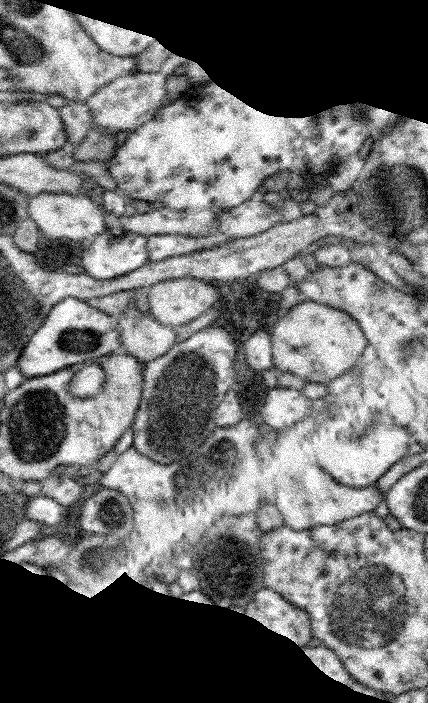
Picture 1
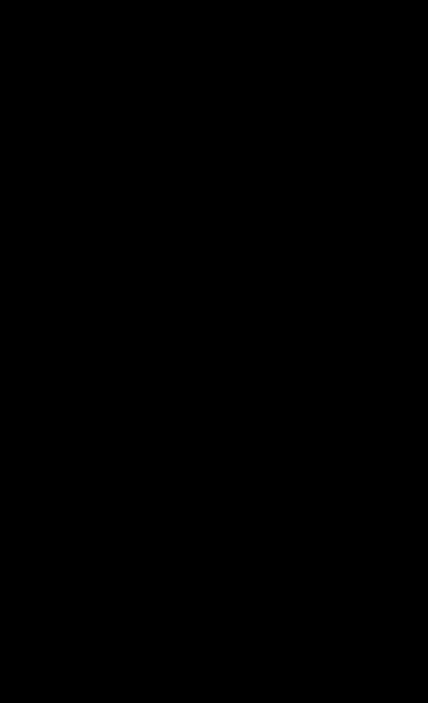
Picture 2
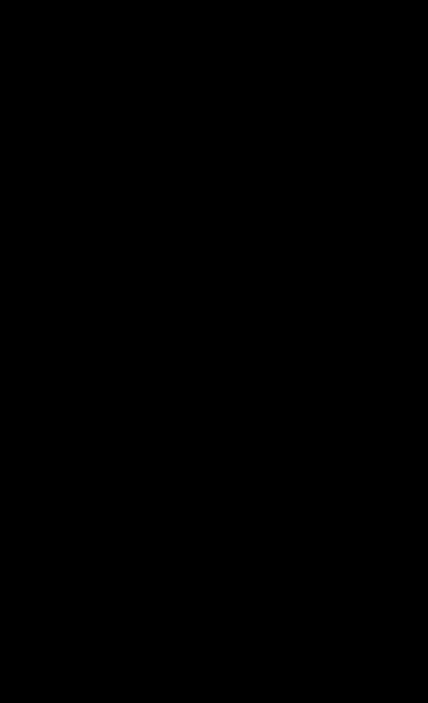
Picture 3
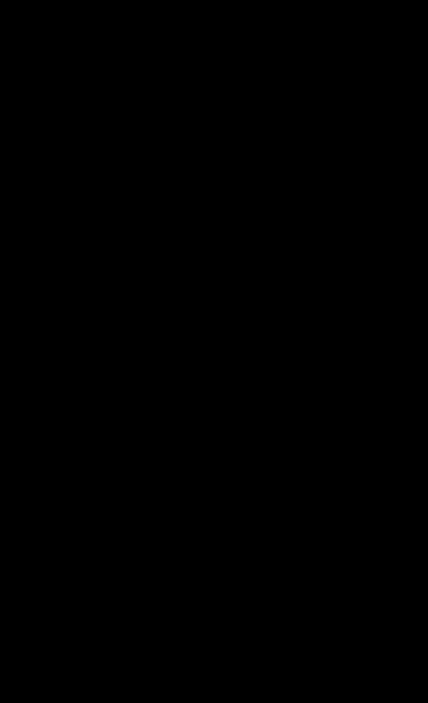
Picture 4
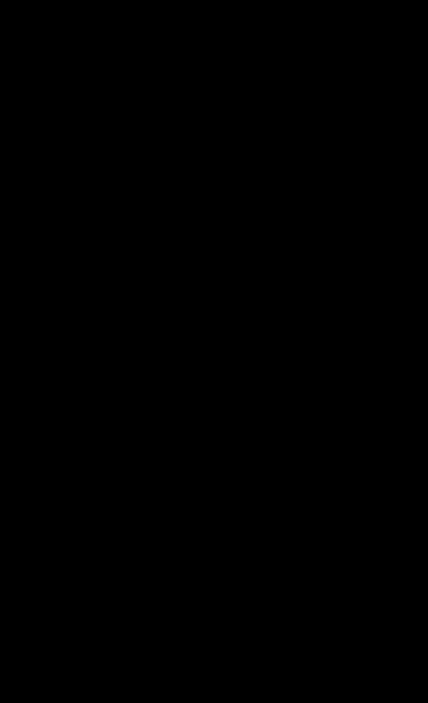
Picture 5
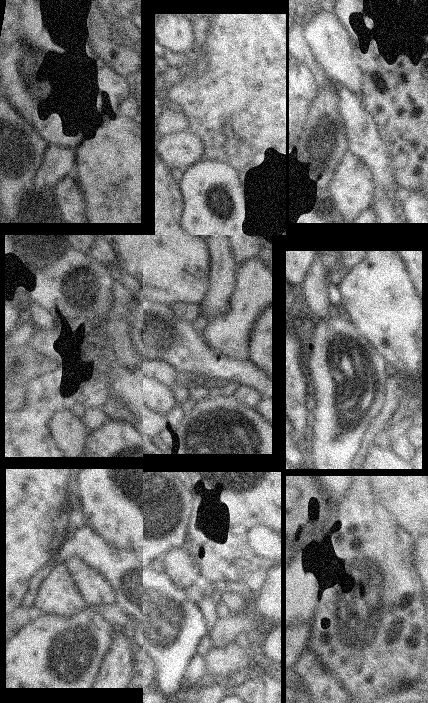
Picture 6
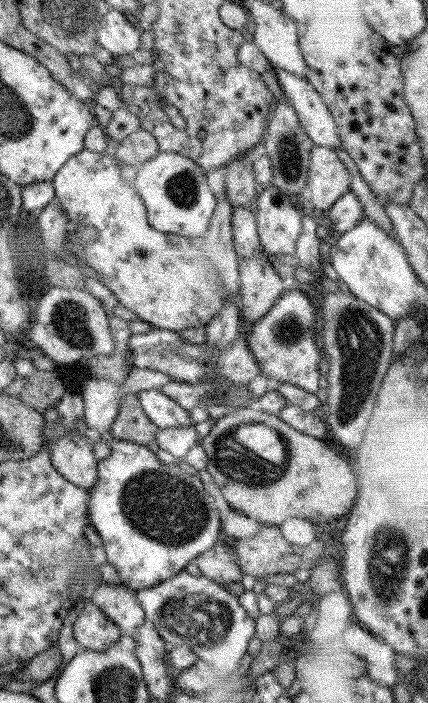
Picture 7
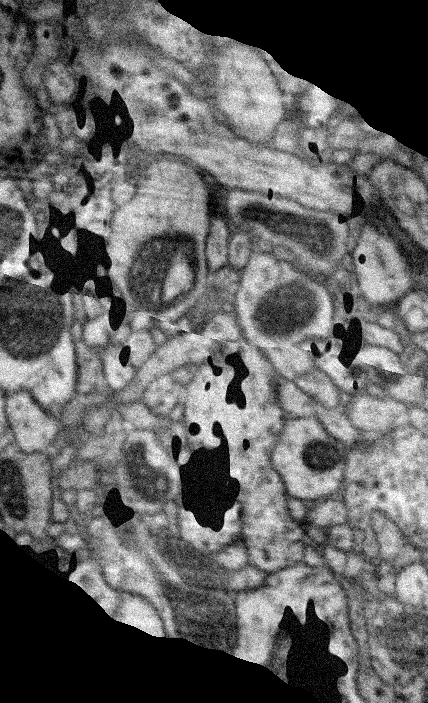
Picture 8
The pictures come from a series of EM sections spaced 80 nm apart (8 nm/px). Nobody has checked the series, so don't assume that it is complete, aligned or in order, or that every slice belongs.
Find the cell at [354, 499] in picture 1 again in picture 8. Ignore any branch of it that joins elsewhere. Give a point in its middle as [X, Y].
[33, 427]

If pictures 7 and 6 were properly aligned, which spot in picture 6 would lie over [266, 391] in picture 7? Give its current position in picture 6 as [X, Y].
[245, 383]

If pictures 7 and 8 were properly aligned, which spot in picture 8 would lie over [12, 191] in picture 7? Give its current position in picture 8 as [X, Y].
[229, 601]

